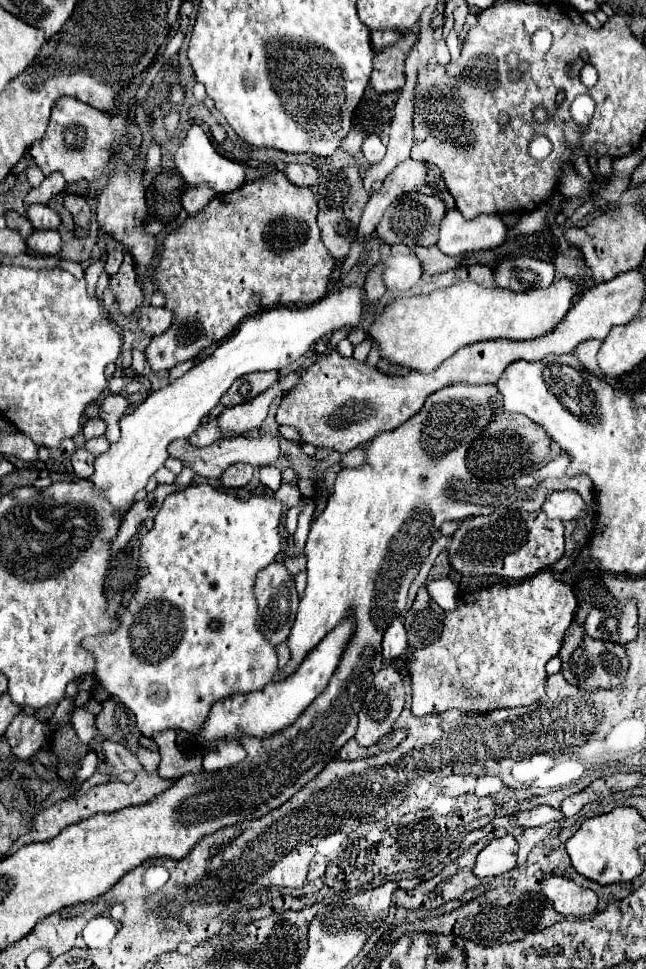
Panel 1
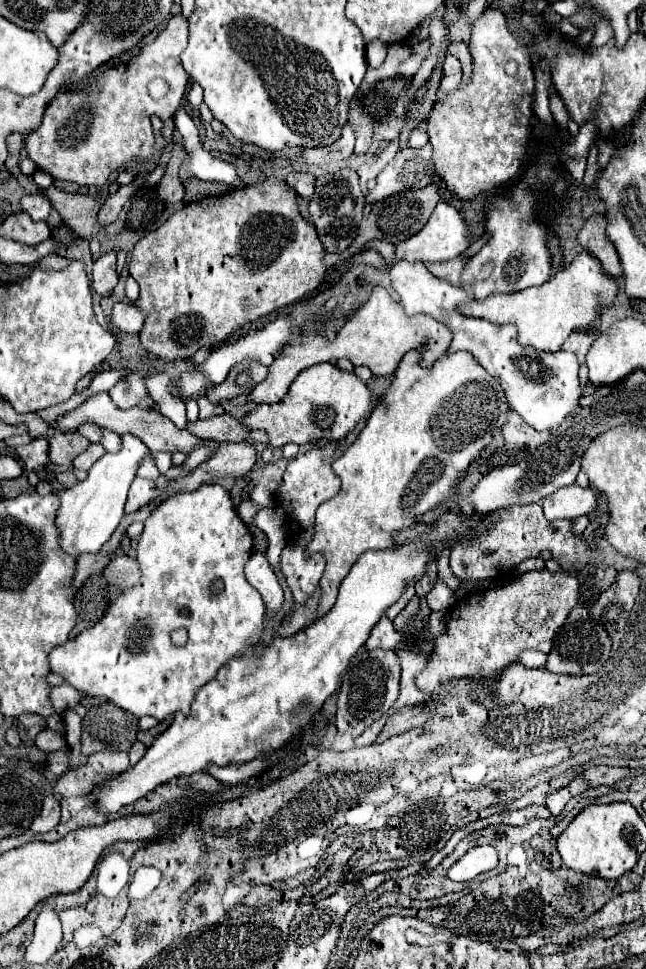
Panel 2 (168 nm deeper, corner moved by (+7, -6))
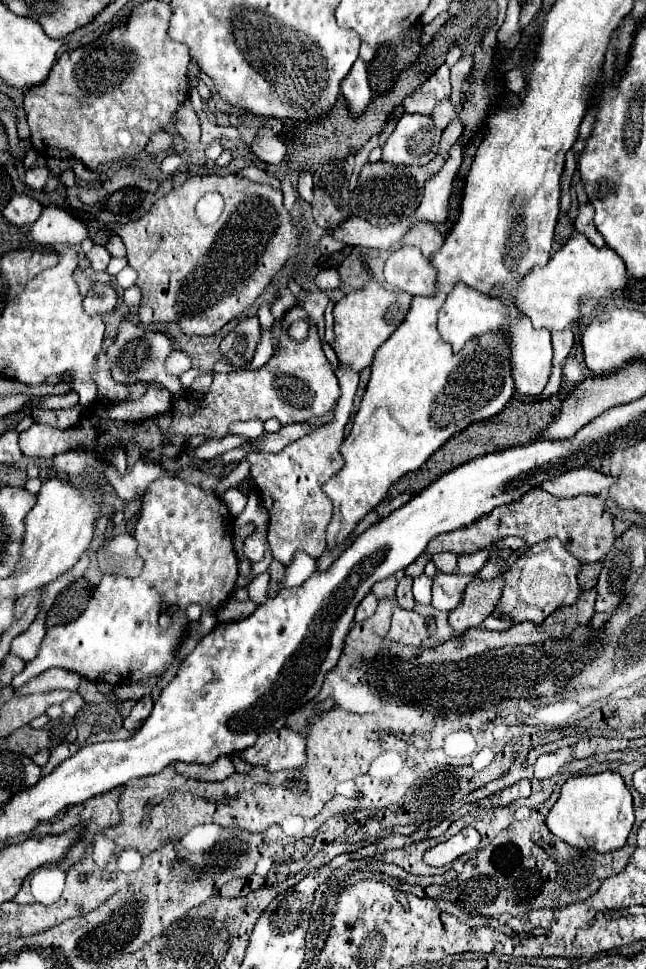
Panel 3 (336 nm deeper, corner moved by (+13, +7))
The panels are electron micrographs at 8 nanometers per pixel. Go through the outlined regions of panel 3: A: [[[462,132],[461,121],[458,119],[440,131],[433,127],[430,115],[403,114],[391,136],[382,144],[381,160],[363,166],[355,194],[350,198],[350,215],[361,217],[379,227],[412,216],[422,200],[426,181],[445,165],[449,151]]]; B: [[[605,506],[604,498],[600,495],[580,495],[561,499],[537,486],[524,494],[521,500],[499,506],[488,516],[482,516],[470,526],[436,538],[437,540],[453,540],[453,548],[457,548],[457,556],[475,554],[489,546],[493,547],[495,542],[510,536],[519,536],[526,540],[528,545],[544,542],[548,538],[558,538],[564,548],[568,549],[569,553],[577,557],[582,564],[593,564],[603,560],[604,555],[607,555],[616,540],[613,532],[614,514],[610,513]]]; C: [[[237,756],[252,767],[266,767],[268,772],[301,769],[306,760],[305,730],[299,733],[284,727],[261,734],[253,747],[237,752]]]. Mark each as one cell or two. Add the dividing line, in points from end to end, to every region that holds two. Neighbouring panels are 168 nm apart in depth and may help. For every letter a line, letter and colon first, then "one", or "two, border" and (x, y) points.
A: two, border (442, 131), (438, 150), (424, 165), (394, 164), (384, 160), (380, 161)
B: one
C: one

